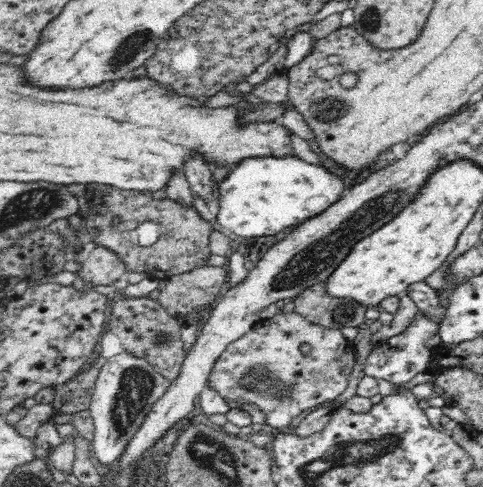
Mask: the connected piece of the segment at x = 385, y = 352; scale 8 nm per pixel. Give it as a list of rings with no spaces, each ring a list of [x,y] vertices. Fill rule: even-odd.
[[[418,314],[416,319],[418,320],[410,323],[410,326],[403,333],[397,334],[373,347],[365,360],[366,375],[374,379],[386,380],[395,386],[404,386],[417,374],[426,370],[432,354],[428,341],[431,337],[438,334],[439,326],[436,323],[432,323],[422,314]]]

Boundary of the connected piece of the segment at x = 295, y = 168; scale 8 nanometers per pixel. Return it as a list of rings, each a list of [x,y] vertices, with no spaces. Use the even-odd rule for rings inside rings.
[[[260,157],[249,158],[236,166],[232,174],[220,184],[219,206],[215,209],[216,222],[232,232],[234,240],[239,238],[256,238],[256,236],[272,236],[284,232],[290,226],[298,226],[312,216],[318,216],[340,200],[346,189],[344,179],[328,172],[324,167],[304,162],[300,157]]]

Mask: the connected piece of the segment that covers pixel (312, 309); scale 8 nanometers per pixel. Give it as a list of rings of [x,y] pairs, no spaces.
[[[323,282],[302,290],[292,300],[296,305],[293,312],[312,325],[320,325],[332,330],[340,330],[348,326],[358,328],[364,323],[367,311],[364,306],[359,306],[356,301],[330,297],[324,289]]]

